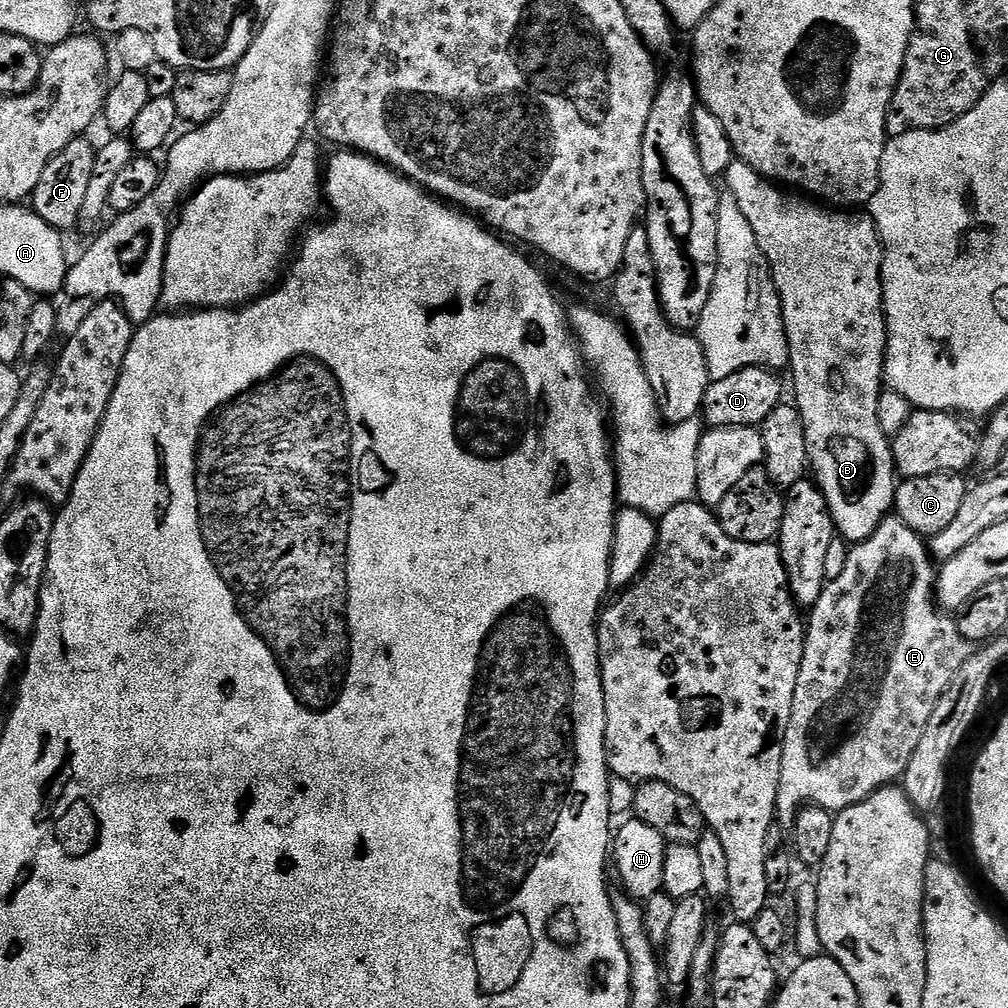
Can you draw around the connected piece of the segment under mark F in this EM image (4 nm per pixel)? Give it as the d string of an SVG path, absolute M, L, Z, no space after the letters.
M77 138L58 154L54 154L54 158L50 158L30 197L30 207L42 223L58 229L62 234L68 234L71 228L75 229L79 225L86 189L90 187L90 173L94 170L96 150L97 145L91 144L88 138Z

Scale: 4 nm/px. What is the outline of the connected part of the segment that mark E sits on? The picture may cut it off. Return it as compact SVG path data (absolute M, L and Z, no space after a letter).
M889 514L884 517L884 521L870 538L851 545L846 558L846 570L842 570L838 578L825 583L818 602L811 605L809 612L812 613L809 616L807 613L806 616L802 666L798 670L798 682L792 699L790 726L786 730L782 750L782 770L776 799L776 814L779 823L792 826L797 812L804 805L809 804L817 804L833 814L842 813L850 806L870 798L879 788L895 785L903 777L904 771L910 766L910 758L914 758L914 750L918 750L918 742L922 742L922 734L926 734L926 722L930 722L930 714L934 714L934 706L938 706L942 694L946 694L950 682L954 682L954 674L958 674L958 670L966 666L966 662L974 651L973 641L967 640L962 635L955 619L936 603L934 593L937 577L938 568L925 537L910 530L910 526L906 526L906 522L902 522L899 516Z

